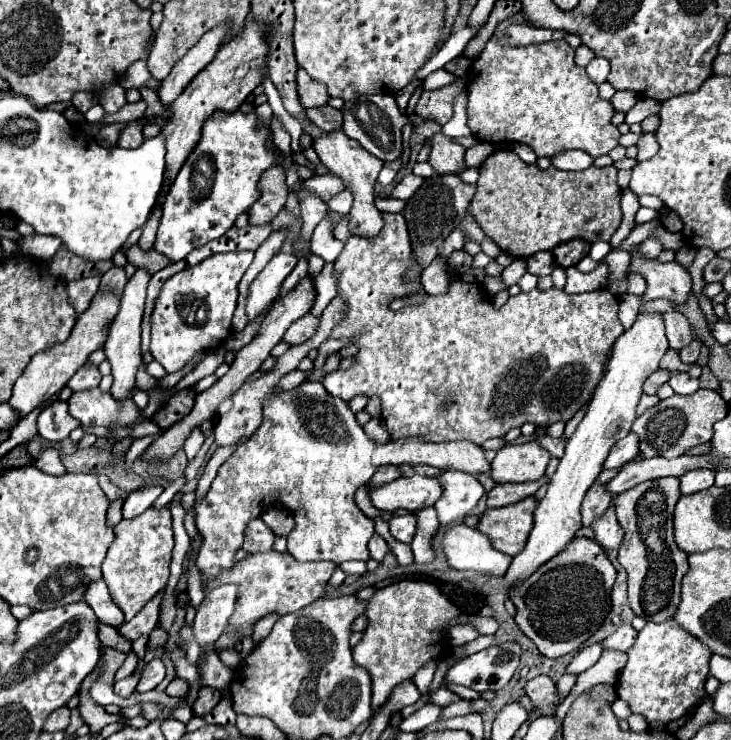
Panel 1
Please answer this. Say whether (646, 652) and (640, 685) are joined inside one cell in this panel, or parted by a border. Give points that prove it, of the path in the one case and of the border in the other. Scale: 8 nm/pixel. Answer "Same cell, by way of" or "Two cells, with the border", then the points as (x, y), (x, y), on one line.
Same cell, by way of (639, 683)

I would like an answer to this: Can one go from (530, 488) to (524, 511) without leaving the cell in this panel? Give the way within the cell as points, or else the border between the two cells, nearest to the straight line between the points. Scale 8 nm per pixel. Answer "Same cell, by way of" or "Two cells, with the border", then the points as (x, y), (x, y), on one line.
Two cells, with the border (488, 508), (506, 507), (506, 505), (512, 505), (512, 503), (518, 503), (518, 501), (523, 501), (524, 499), (526, 499), (526, 497), (534, 496)

